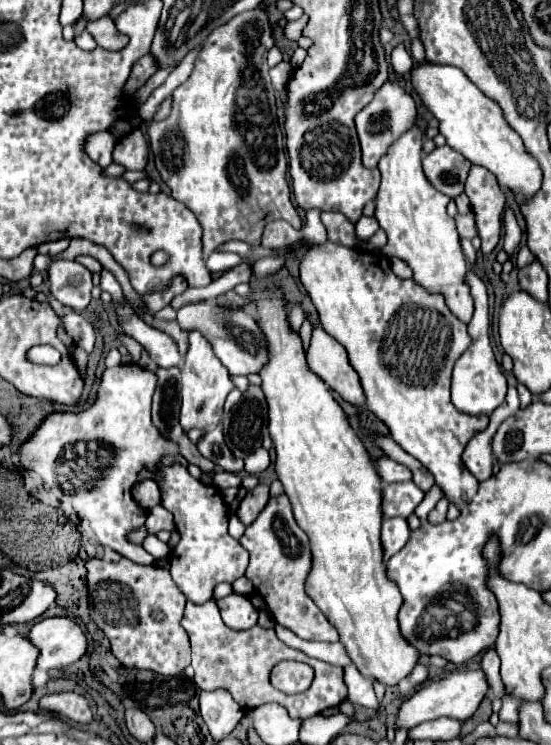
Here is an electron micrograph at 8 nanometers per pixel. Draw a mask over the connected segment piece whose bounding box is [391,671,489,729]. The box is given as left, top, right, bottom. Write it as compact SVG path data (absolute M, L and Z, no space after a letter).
M455 671L445 679L433 681L423 685L415 695L411 695L407 701L401 703L401 709L397 711L395 719L391 719L393 727L405 727L411 729L423 721L439 719L439 717L453 717L453 719L469 719L489 693L489 683L483 671Z

